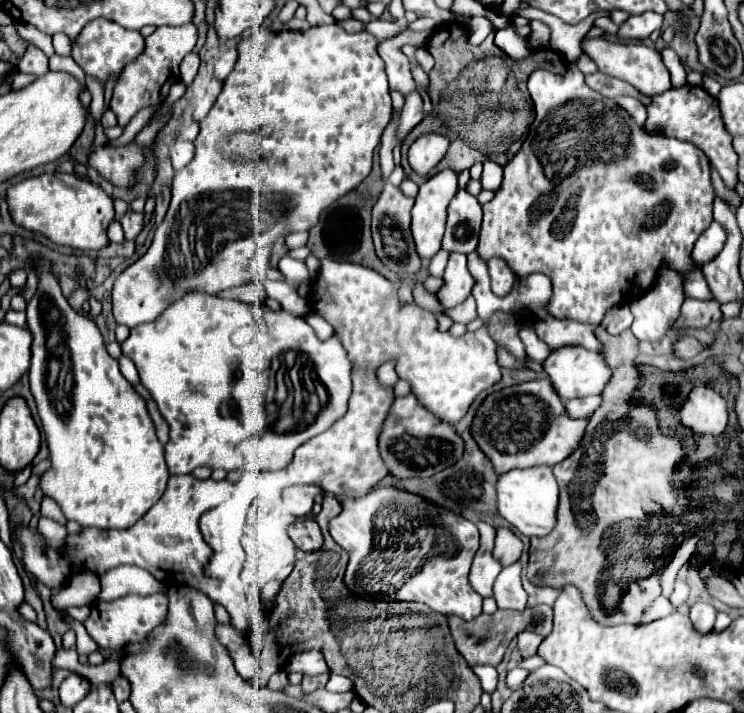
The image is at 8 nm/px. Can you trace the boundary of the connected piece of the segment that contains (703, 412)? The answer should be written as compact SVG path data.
M692 390L680 408L680 420L694 434L718 436L728 424L726 402L714 390Z

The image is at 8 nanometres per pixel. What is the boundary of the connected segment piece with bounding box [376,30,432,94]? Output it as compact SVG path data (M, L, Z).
M408 30L408 34L398 34L398 36L392 36L392 38L378 42L376 50L386 64L386 76L388 76L390 88L400 90L402 94L408 94L408 90L416 88L412 74L410 74L410 60L402 52L402 46L404 44L424 46L430 40L430 36L432 36L432 32Z

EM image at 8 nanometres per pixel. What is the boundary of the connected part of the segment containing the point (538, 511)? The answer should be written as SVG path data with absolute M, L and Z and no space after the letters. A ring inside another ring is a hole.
M550 466L510 470L498 478L496 492L500 516L506 518L524 536L546 536L554 528L558 506L558 484Z

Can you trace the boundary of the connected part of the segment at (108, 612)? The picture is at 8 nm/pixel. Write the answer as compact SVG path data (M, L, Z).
M132 594L92 606L92 612L84 622L84 626L100 648L116 648L116 646L142 642L146 634L162 622L162 618L164 618L164 594L152 594L152 596Z

